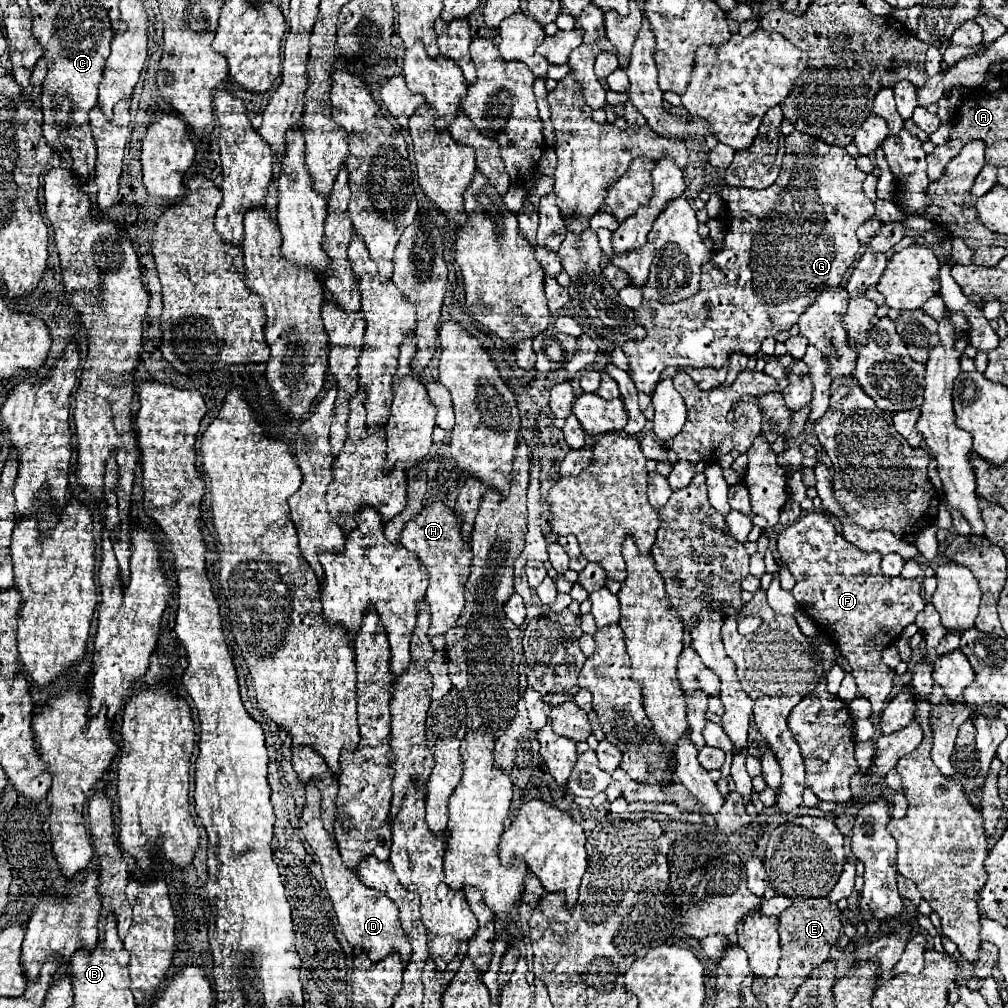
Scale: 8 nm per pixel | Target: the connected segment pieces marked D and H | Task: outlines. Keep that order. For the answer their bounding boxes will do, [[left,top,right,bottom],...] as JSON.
[[301,781,411,963],[401,503,472,637]]

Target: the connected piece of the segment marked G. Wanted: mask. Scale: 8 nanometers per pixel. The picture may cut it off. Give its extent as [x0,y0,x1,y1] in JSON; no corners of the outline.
[621,131,875,393]

